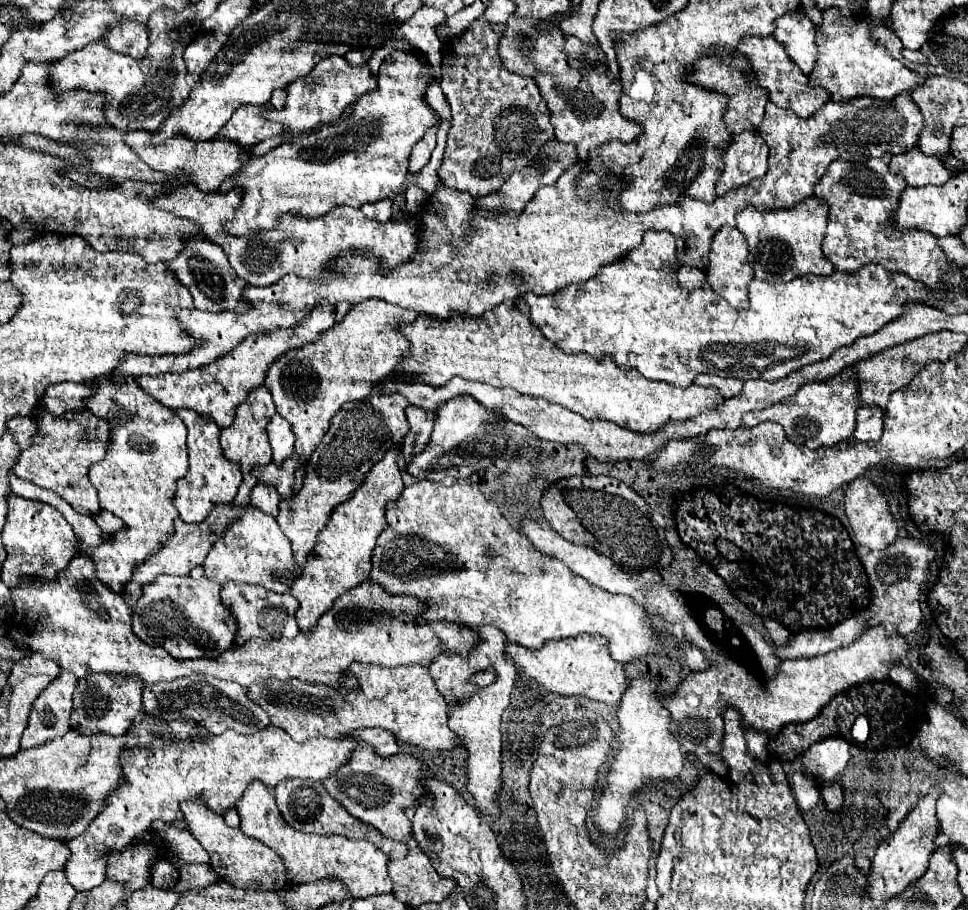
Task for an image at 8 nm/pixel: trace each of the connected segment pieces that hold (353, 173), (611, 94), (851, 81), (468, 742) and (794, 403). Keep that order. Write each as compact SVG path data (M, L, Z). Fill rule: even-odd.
M403 50L391 52L391 54L383 60L383 64L381 64L381 68L379 68L379 74L377 74L379 86L377 86L377 90L375 90L375 92L367 92L365 96L361 96L361 98L355 102L355 106L351 108L351 114L349 114L345 120L341 120L341 124L337 124L337 126L325 126L325 128L321 128L319 132L315 132L315 134L311 134L311 136L303 136L303 138L297 140L297 142L279 144L279 146L275 146L271 152L267 152L263 158L257 158L257 156L251 156L251 158L249 158L249 164L247 164L245 172L239 172L239 174L235 176L237 186L241 186L241 188L245 190L245 192L243 192L243 204L235 210L233 220L225 224L225 230L227 230L229 234L233 234L233 236L245 236L247 232L273 230L273 228L279 224L281 214L295 214L295 216L303 216L303 218L321 218L323 214L329 212L329 208L335 208L335 206L343 206L343 204L345 204L345 206L351 206L351 208L361 208L363 204L377 202L377 200L387 198L387 196L389 196L389 198L395 198L395 196L403 190L403 180L405 180L407 170L409 170L411 148L423 138L423 134L425 134L427 128L431 128L431 126L435 126L435 124L441 122L441 116L425 102L425 90L427 90L427 86L429 86L435 78L437 78L437 76L433 74L431 64L427 62L427 58L425 58L423 54L403 52Z
M511 16L501 34L499 56L503 66L507 66L507 70L513 74L535 78L541 98L551 114L555 138L559 142L575 144L579 162L585 162L593 148L617 140L617 136L623 136L623 142L633 142L641 134L639 126L627 122L619 114L617 98L621 84L607 78L603 50L599 46L583 46L583 42L579 42L575 36L563 34L559 24ZM571 58L587 58L587 62L595 62L595 70L575 70L569 66Z
M837 8L823 10L823 24L817 26L819 58L809 76L809 86L819 86L829 92L833 102L845 102L859 96L879 100L895 98L903 90L915 90L925 82L923 76L907 70L881 44L869 38L869 26L859 18L845 18Z
M479 626L475 628L481 634L481 644L475 644L475 650L469 652L467 658L457 658L455 654L441 654L435 664L431 664L435 684L441 694L449 700L451 712L449 712L449 728L463 740L463 746L469 752L467 760L467 790L475 796L479 810L489 816L491 820L499 818L501 812L497 808L497 794L501 790L501 712L509 704L509 694L513 690L513 684L517 680L515 666L505 658L505 634L495 626ZM487 666L493 666L497 672L497 680L487 686L479 688L469 682L471 674L485 670Z
M849 368L841 372L843 376L835 376L831 380L813 382L801 386L793 396L785 398L783 402L777 402L775 406L753 410L751 414L743 416L743 426L755 426L765 420L777 422L783 426L787 438L795 442L797 446L803 444L807 448L819 448L819 446L833 446L835 442L841 442L843 438L849 438L855 430L855 414L859 408L859 388Z

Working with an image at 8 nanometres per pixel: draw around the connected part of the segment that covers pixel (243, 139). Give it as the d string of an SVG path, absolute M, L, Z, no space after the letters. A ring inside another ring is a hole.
M241 106L225 126L223 136L229 140L241 142L243 146L255 146L261 140L283 134L283 126L275 122L267 122L261 114L267 110L265 106Z

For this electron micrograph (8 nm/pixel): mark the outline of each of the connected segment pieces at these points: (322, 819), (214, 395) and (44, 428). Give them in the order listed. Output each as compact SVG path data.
M289 778L289 780L283 780L279 782L279 786L275 786L275 802L277 802L277 808L283 816L283 820L299 830L299 832L307 832L307 834L317 834L317 836L333 836L333 834L339 834L339 836L345 836L345 838L361 838L361 840L369 840L373 842L379 850L383 850L383 854L387 854L389 860L399 860L399 858L405 858L407 856L407 844L405 842L397 842L393 838L387 838L383 834L379 834L375 828L363 824L361 820L353 818L351 814L347 814L347 810L337 802L333 800L327 790L323 788L321 782L317 780L303 780L303 778Z
M323 302L321 306L313 308L313 312L297 326L287 330L271 330L267 334L251 336L245 342L241 342L231 354L225 354L223 358L211 362L211 366L201 366L199 370L187 370L183 374L157 374L157 376L143 376L137 378L137 384L145 394L161 402L163 406L171 410L187 408L197 412L201 418L207 418L215 422L219 428L231 426L235 420L235 410L241 402L247 400L247 394L265 382L265 374L269 366L287 354L291 348L301 348L309 342L315 342L323 330L329 330L335 324L335 310L331 310L329 302Z
M39 412L35 414L35 420L39 426L39 434L35 436L35 442L21 452L19 462L13 466L13 472L23 480L53 490L55 494L65 498L75 512L95 516L101 508L97 500L97 490L87 478L87 470L91 464L105 458L111 430L109 422L93 416L91 412L65 414L65 418L55 418L47 412Z

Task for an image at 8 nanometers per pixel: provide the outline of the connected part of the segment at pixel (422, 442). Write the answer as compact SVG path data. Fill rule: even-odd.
M411 404L407 406L405 412L407 412L407 420L409 420L411 430L405 436L403 452L405 452L405 458L411 460L411 456L419 454L427 446L431 432L433 432L433 418L429 418L423 408L411 406Z

